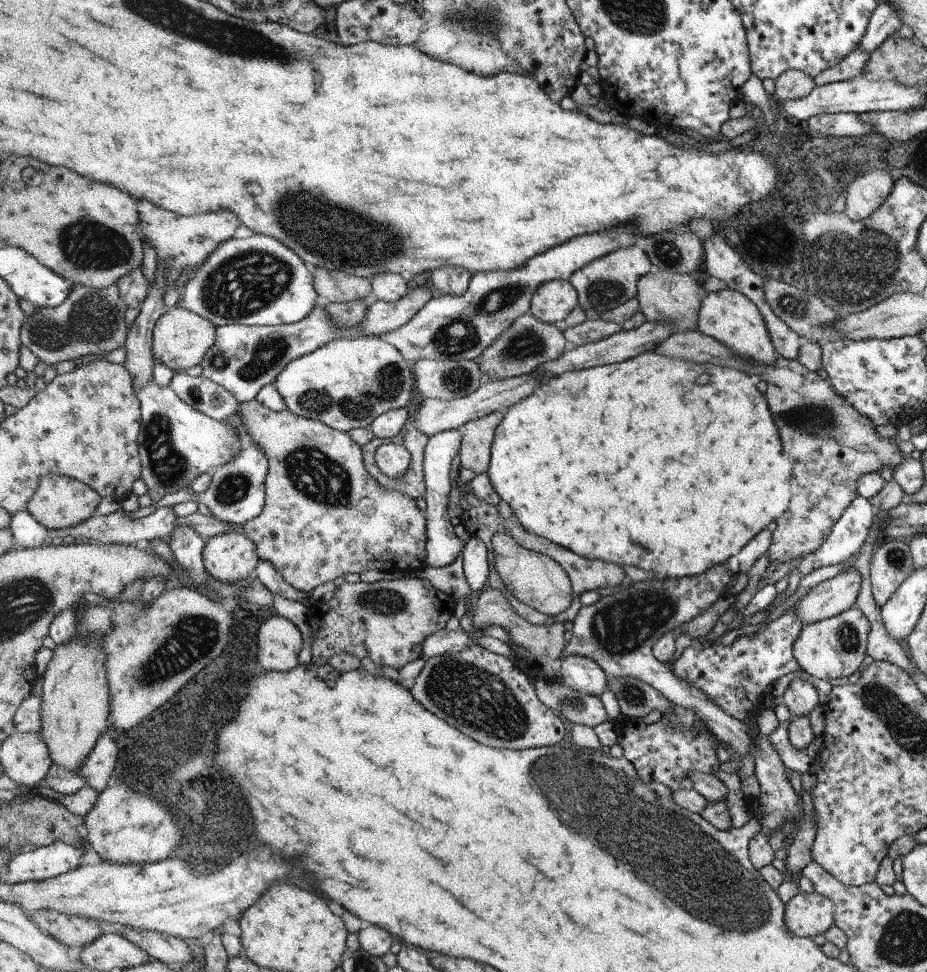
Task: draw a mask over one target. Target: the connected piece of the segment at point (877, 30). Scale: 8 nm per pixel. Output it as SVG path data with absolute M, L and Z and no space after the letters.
M884 1L879 2L878 8L872 13L867 32L857 48L870 54L892 34L905 31L904 24L893 7Z

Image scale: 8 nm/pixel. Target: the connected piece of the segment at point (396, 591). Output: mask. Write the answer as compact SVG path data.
M409 576L372 583L339 581L333 598L308 607L312 662L325 665L330 657L348 653L359 659L371 658L379 668L391 666L398 670L421 658L423 642L432 633L446 628L454 607L454 598L436 589L425 578Z

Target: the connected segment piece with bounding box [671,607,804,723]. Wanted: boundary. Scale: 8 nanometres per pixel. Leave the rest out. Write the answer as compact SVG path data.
M791 607L772 622L768 622L764 628L760 628L750 636L742 634L730 645L712 645L703 650L686 647L680 658L672 662L673 668L671 671L680 680L700 689L710 701L717 704L730 716L745 723L753 723L759 712L764 708L765 696L770 696L774 692L774 682L784 675L790 674L790 672L801 670L799 661L794 655L794 644L803 628L804 622L797 615L797 610Z

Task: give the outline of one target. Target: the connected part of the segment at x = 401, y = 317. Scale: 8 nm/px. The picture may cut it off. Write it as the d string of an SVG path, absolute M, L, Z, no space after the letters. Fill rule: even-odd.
M417 286L395 301L372 299L362 324L359 324L363 326L363 332L360 334L364 337L377 337L399 329L432 298L432 290Z

